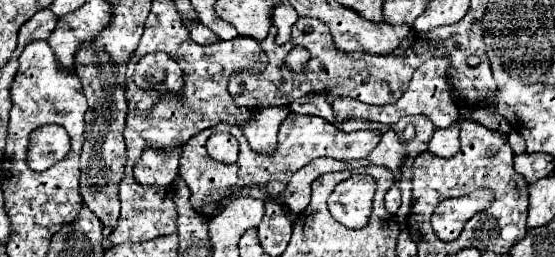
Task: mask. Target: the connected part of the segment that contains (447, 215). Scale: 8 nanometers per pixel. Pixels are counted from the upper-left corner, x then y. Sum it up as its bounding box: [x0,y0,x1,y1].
[431,191,493,241]

